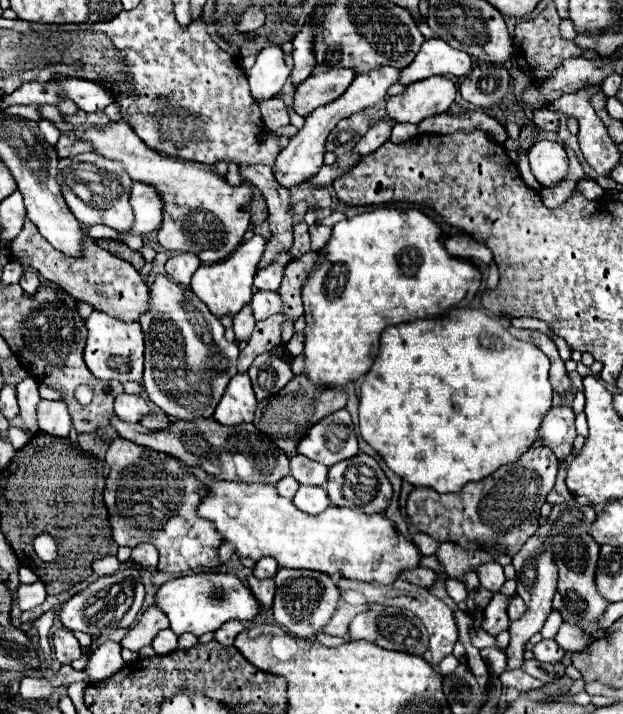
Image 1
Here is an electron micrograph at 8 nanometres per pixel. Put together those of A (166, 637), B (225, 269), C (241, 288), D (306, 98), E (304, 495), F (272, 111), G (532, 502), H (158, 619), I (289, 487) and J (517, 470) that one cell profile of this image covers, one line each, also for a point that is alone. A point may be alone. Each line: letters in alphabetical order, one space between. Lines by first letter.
A
B C
D
E
F
G J
H
I

